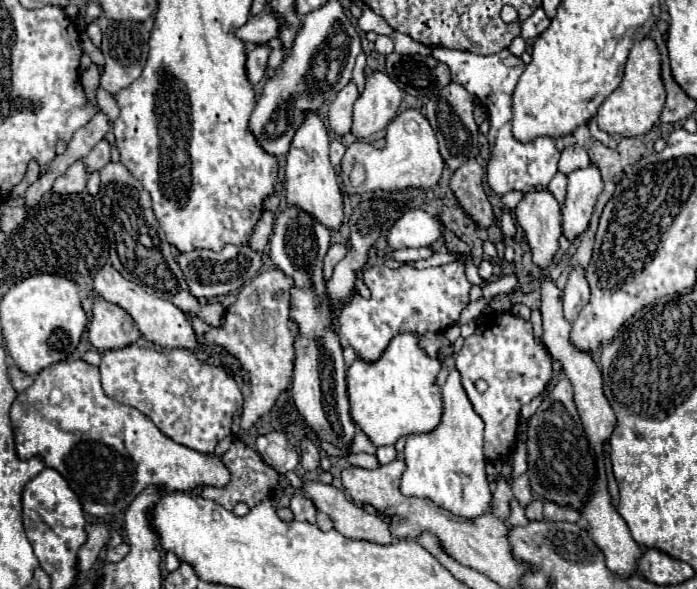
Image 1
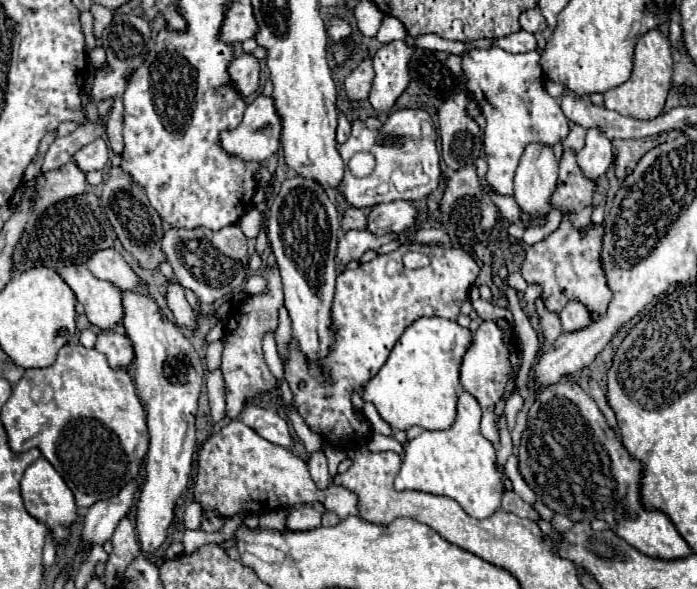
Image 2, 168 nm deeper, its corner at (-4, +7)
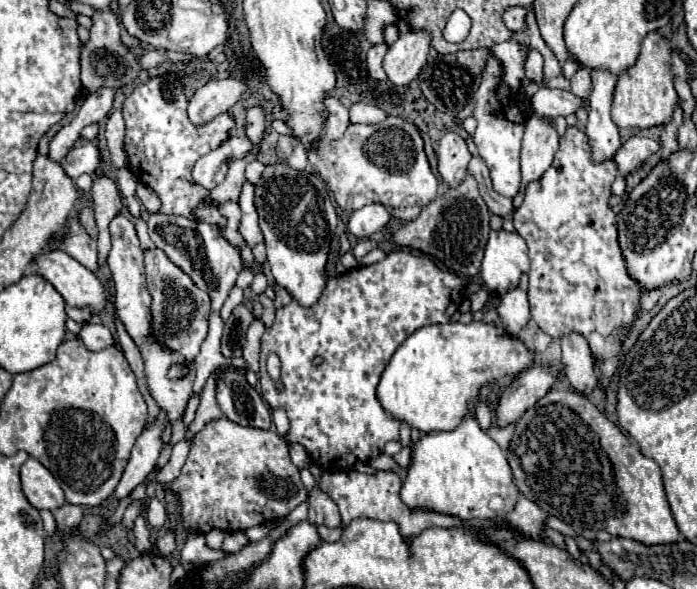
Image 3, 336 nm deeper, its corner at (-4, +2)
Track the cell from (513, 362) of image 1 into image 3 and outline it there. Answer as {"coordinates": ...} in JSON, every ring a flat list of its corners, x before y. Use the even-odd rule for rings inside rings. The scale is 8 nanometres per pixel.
{"coordinates":[[479,399,479,401,475,403,475,417,477,417,479,427,481,427,483,431,487,431,487,429,493,425,493,413,491,413,489,405,487,405,483,399]]}

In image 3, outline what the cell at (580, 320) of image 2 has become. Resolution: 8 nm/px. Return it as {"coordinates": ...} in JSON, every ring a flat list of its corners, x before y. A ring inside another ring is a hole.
{"coordinates":[[569,333,561,339,561,349,561,367,567,381,577,393,589,395,597,385,597,373,593,369,593,355,589,343,585,341,585,337,581,337,581,333]]}

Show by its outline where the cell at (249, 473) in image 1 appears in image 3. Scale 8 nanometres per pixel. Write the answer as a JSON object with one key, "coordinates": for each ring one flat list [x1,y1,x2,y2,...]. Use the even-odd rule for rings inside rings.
{"coordinates":[[219,419,209,423,203,431,199,431,193,437,191,451,181,469,181,475,167,487,171,491,177,491,181,497,183,525,189,531,197,533,209,533,211,529,233,533,253,525,263,525,277,517,287,517,297,505,301,505,307,499,307,489,299,479,299,469,293,465,289,457,285,439,273,431,241,427,229,419],[265,481,273,485,265,487]]}

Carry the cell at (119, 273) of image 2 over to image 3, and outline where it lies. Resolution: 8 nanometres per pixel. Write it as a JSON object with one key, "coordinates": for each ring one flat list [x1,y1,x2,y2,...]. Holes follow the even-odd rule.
{"coordinates":[[71,217,67,223,67,235,65,235,65,251,77,259,81,265,85,265,89,271,97,273,97,249,95,241,81,229,77,217]]}

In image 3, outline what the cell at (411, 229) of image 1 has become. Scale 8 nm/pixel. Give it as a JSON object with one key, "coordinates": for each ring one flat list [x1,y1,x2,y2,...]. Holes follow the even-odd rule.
{"coordinates":[[371,203,371,205,365,205,363,209,357,209,351,213,347,231,351,235,355,235,357,239,365,239,365,237,371,237,373,233,385,229,391,221,393,221,393,215,383,205]]}

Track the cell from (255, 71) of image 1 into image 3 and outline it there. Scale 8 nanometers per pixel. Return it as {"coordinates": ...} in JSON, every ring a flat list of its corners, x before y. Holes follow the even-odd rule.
{"coordinates":[[215,79,205,83,195,95,189,99,189,119,195,125,203,125,217,117,219,113,229,111,247,91,247,83,243,79]]}

